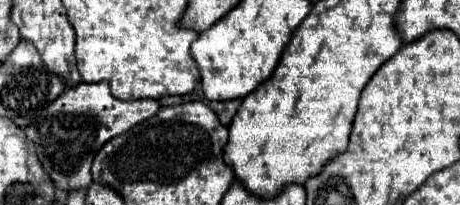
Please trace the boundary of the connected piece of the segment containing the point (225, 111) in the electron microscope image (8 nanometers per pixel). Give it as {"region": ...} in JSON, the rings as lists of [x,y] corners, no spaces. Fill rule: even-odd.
{"region":[[[234,99],[234,101],[218,101],[218,103],[208,103],[208,105],[218,115],[220,123],[228,127],[230,121],[232,121],[232,117],[236,115],[236,109],[240,107],[240,99]]]}

